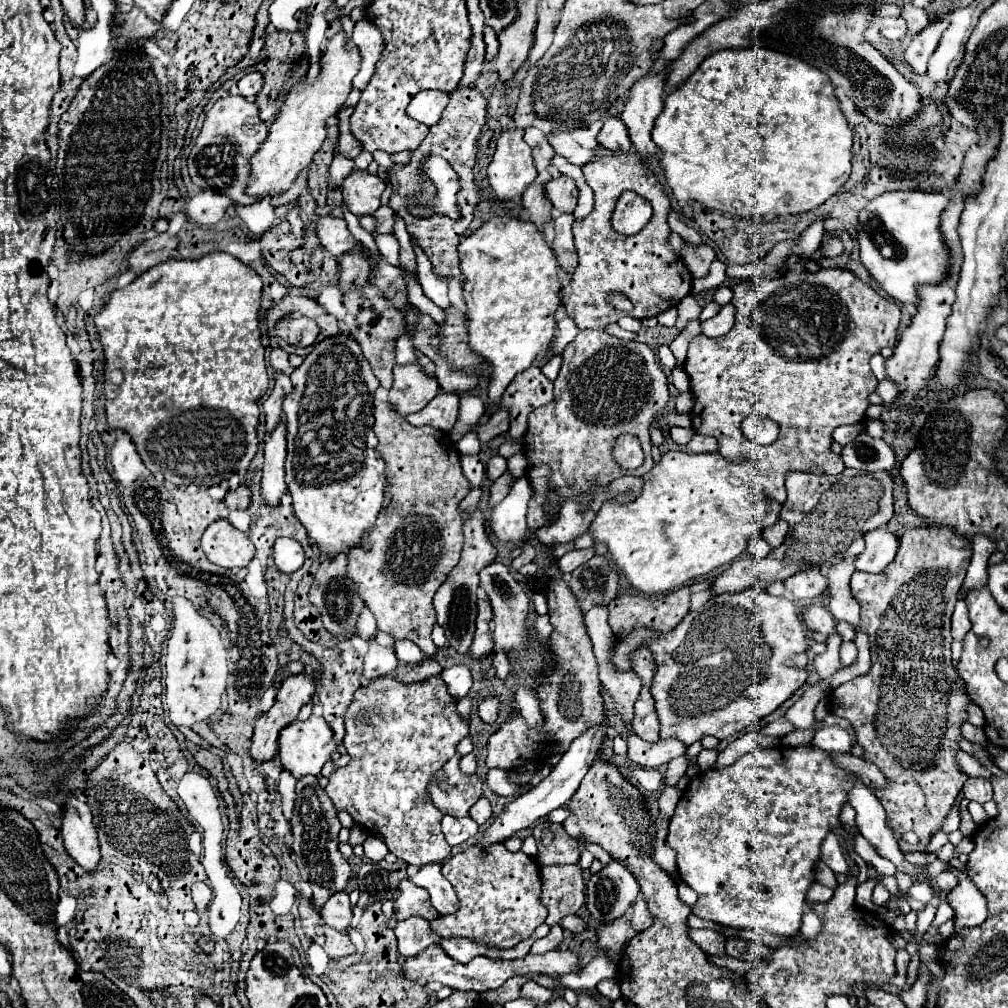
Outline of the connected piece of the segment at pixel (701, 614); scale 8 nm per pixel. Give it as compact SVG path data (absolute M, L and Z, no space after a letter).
M749 588L739 594L719 594L705 602L701 608L691 610L671 632L655 634L651 630L635 630L623 642L615 646L615 666L619 670L629 670L629 654L639 644L647 644L659 664L653 678L651 694L655 700L655 710L659 714L661 738L677 738L683 744L693 744L705 734L717 740L729 738L735 732L751 726L753 722L765 718L775 708L779 708L799 686L807 682L805 668L787 666L787 660L807 650L807 628L803 622L803 610L797 602L785 596L771 596L763 588Z

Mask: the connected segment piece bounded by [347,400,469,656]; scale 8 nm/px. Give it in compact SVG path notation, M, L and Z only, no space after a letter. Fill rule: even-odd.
M375 400L373 404L373 430L379 438L377 452L385 460L385 476L389 476L385 486L389 506L381 508L375 526L369 528L361 542L349 550L347 574L355 582L357 594L363 598L365 606L373 612L381 632L389 632L393 638L409 638L421 648L425 656L433 656L437 646L431 640L431 628L435 626L435 610L431 600L441 582L445 582L449 570L459 562L463 534L457 506L469 494L469 482L463 476L455 442L447 432L439 432L431 426L411 426L387 402Z

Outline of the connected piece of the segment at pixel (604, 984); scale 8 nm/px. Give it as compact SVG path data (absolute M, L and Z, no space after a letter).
M601 980L601 982L597 984L597 990L599 990L603 996L611 999L611 1001L621 998L621 988L618 980Z

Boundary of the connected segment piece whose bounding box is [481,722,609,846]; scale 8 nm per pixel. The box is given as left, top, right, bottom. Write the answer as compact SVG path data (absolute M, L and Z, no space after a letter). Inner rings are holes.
M597 724L597 726L589 726L579 738L575 738L569 746L569 750L563 754L563 758L555 764L555 768L551 770L551 774L541 780L537 786L533 786L529 792L517 796L511 804L505 806L505 810L495 818L495 822L487 828L481 844L487 846L491 842L503 842L507 838L511 838L517 830L531 826L533 822L537 822L539 818L547 816L551 810L563 806L579 788L583 776L587 774L587 770L593 764L593 758L597 758L597 754L603 750L603 746L609 742L609 724Z

